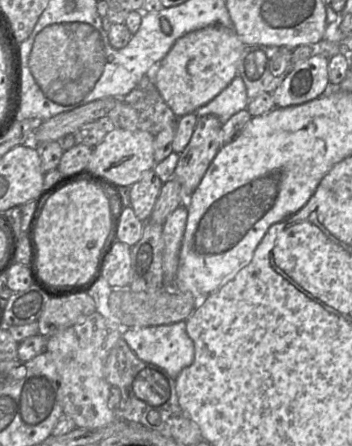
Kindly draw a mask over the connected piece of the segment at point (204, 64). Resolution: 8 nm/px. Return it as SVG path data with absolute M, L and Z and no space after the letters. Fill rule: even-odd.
M221 25L190 32L179 38L154 69L154 83L176 117L195 113L221 93L238 75L238 61L245 45L237 34Z

